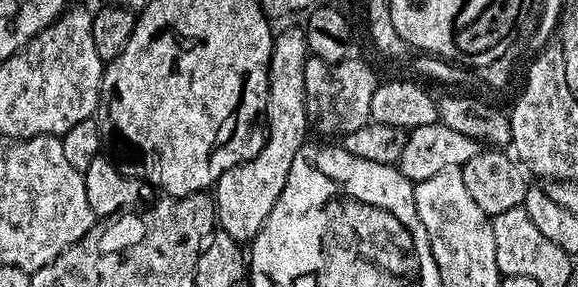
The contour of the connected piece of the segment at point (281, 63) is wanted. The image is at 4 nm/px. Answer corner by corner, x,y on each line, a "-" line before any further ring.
301,29
286,30
275,37
270,57
270,83
264,115
264,122
268,127
266,142
255,158
224,172
212,187
217,225
240,244
253,242
260,228
264,228
276,200
280,200
280,192
284,192
288,168
292,168
296,152
300,152
300,148
307,145
308,123
304,96
304,68
307,57
306,35

